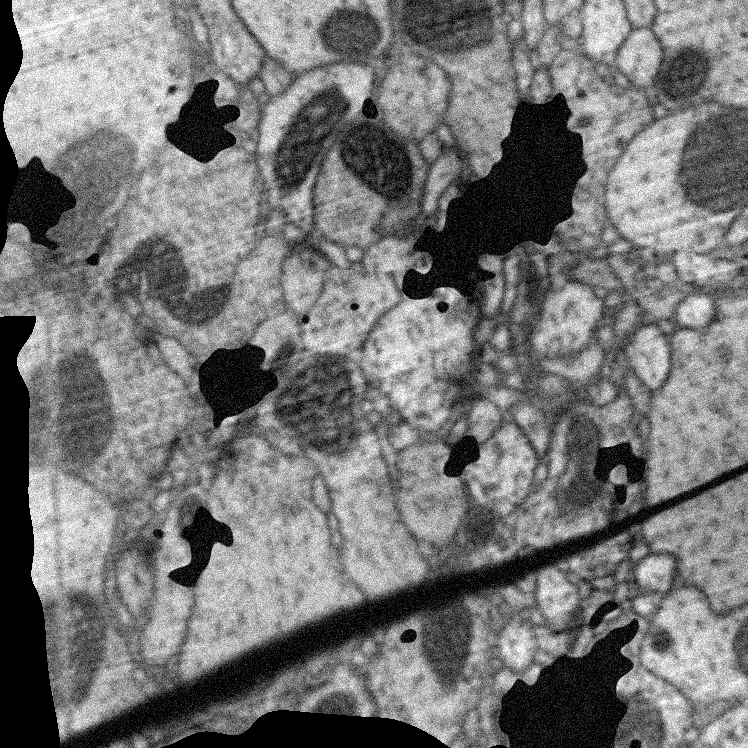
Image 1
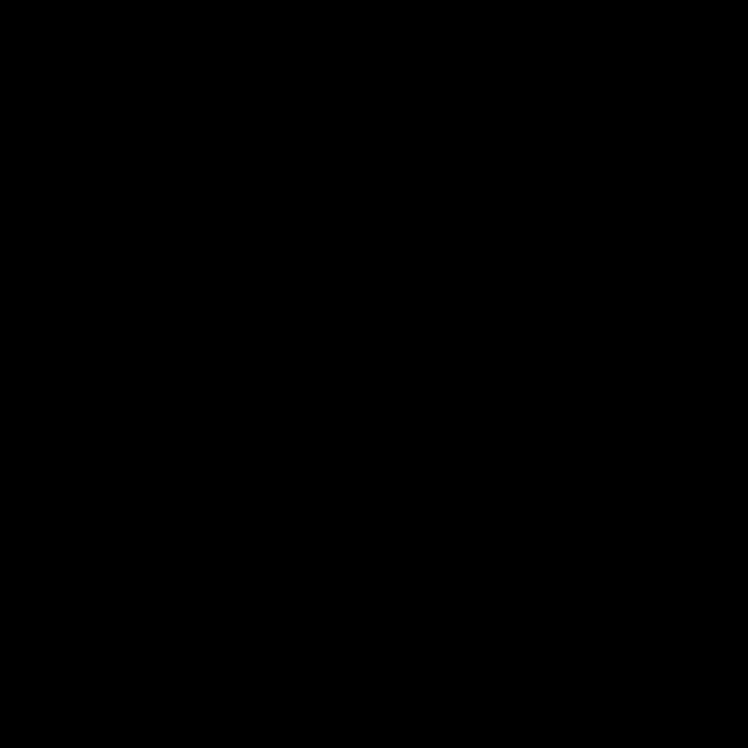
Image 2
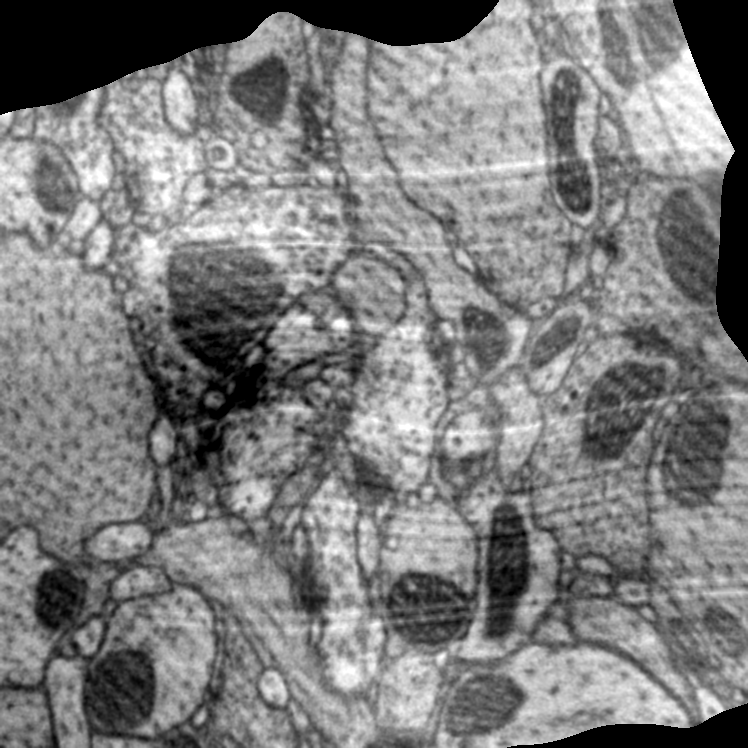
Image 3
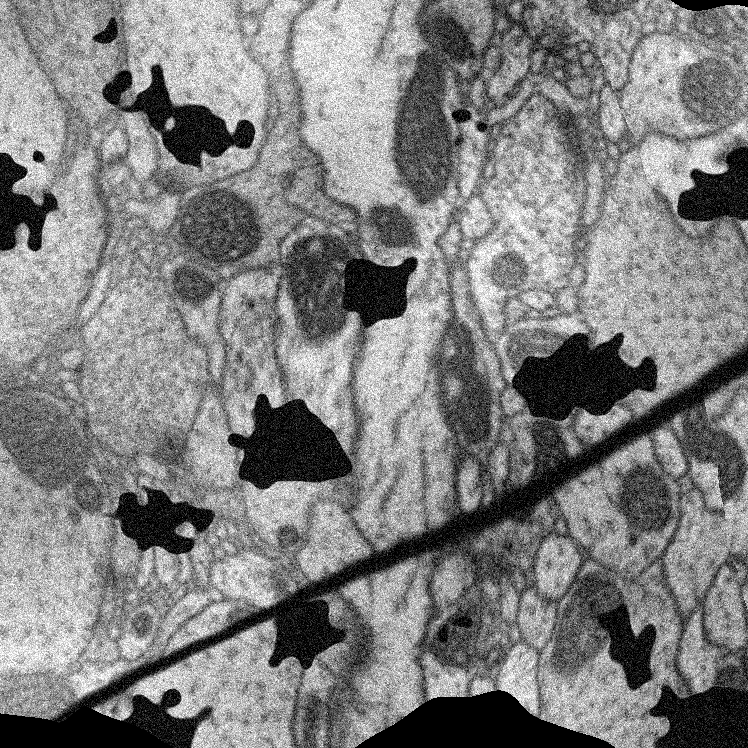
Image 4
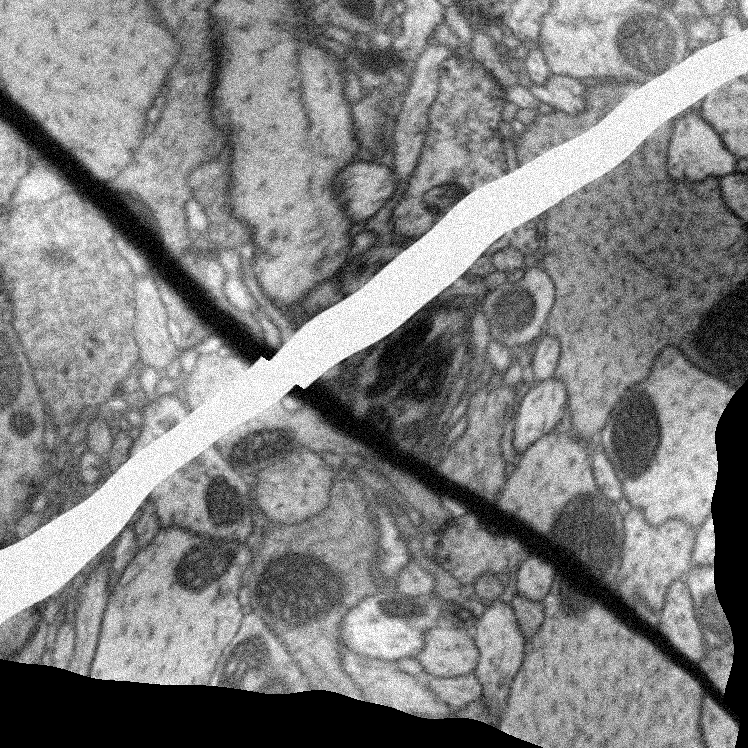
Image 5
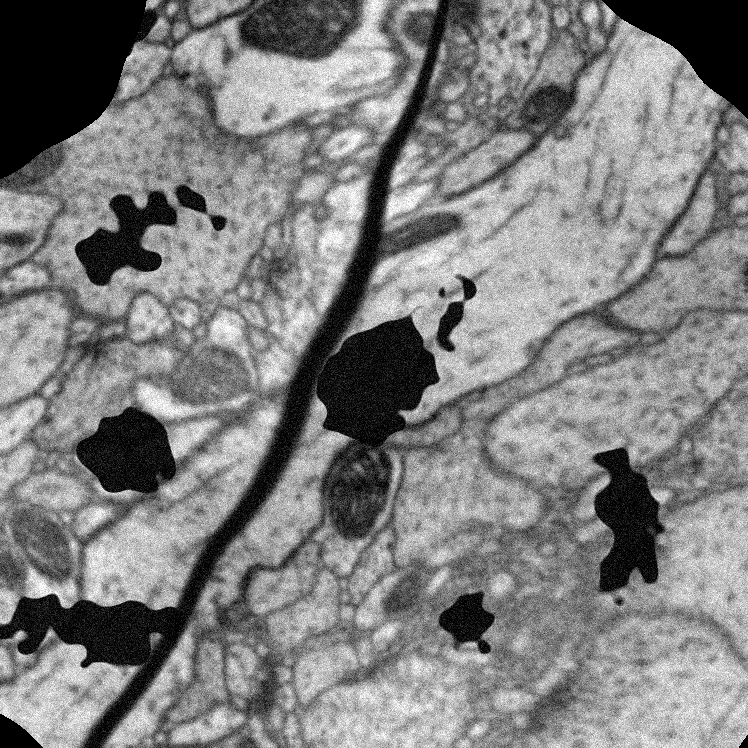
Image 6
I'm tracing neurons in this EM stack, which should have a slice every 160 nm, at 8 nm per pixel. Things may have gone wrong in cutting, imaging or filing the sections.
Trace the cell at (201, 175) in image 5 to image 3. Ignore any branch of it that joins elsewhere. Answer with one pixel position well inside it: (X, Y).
(370, 290)

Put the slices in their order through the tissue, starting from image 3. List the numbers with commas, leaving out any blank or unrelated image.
3, 1, 5, 4, 6

